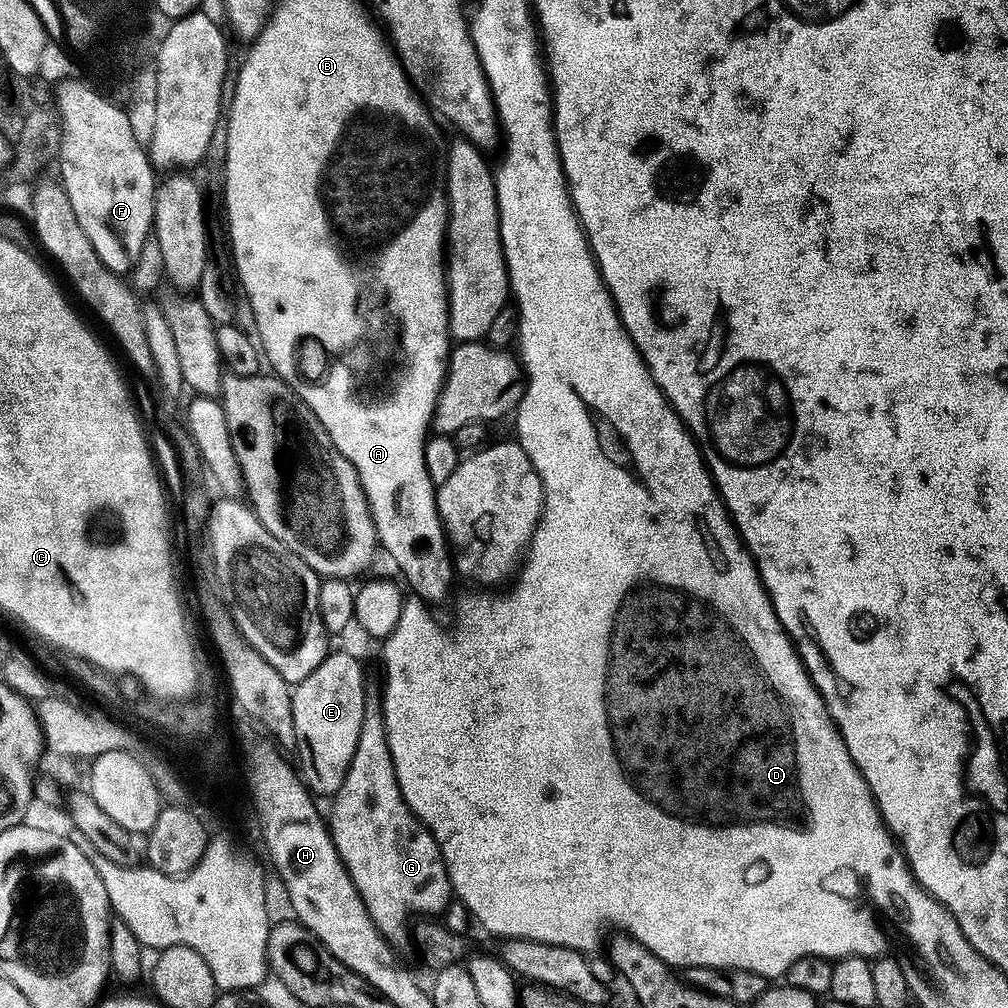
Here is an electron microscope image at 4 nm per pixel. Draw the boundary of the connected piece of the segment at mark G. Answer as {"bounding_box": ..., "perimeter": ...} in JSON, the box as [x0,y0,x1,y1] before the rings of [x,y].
{"bounding_box":[330,695,450,930],"perimeter":[[[379,695],[364,697],[364,717],[361,733],[358,734],[357,749],[353,760],[346,770],[345,780],[337,790],[332,803],[330,831],[332,841],[340,855],[340,861],[346,866],[366,910],[372,916],[377,928],[387,930],[396,928],[412,912],[440,912],[450,900],[448,871],[440,853],[440,847],[431,832],[421,824],[420,819],[408,809],[408,804],[400,792],[396,771],[392,766],[388,739],[384,734],[384,716],[382,700]]]}

